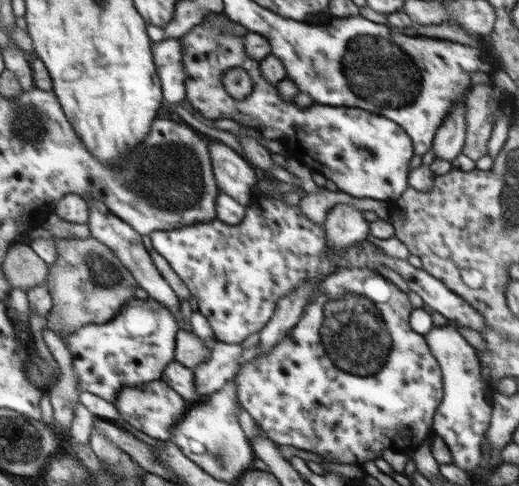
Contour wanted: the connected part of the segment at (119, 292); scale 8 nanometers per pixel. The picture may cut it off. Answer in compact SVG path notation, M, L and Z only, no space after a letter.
M52 236L57 259L49 265L47 288L52 297L52 308L47 313L47 324L55 333L72 334L87 324L104 324L112 320L125 302L136 298L134 287L139 287L132 273L120 259L98 239L67 239Z

